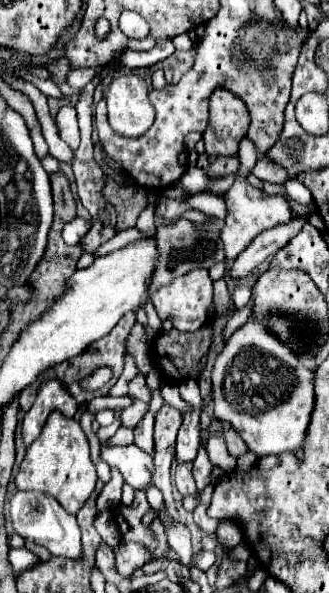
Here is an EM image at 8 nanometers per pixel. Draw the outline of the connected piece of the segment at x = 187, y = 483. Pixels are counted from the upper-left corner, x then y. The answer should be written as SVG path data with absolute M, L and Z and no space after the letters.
M185 462L185 464L177 466L177 470L175 470L175 486L181 492L181 496L195 494L195 480L193 480L193 474L191 474L191 462Z

